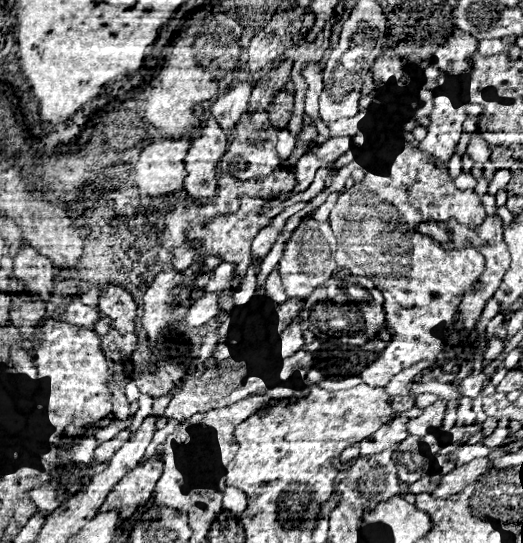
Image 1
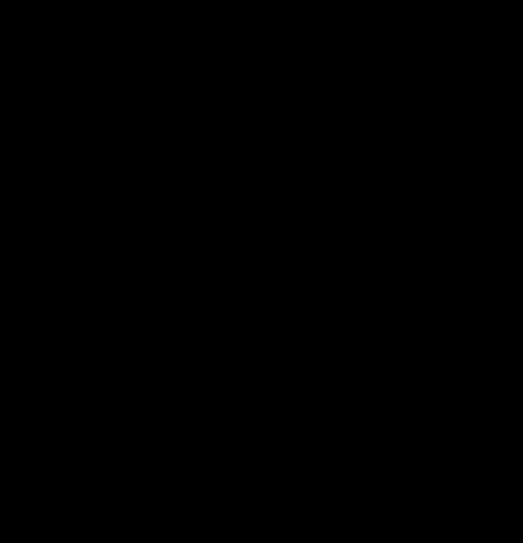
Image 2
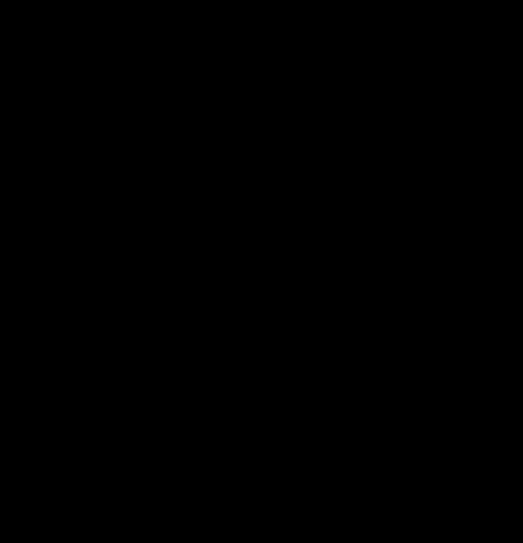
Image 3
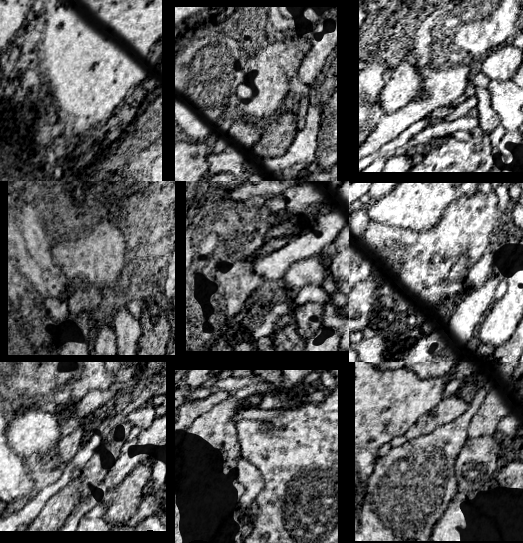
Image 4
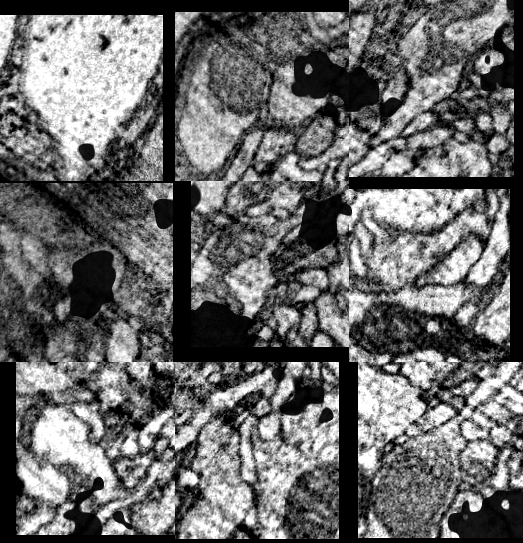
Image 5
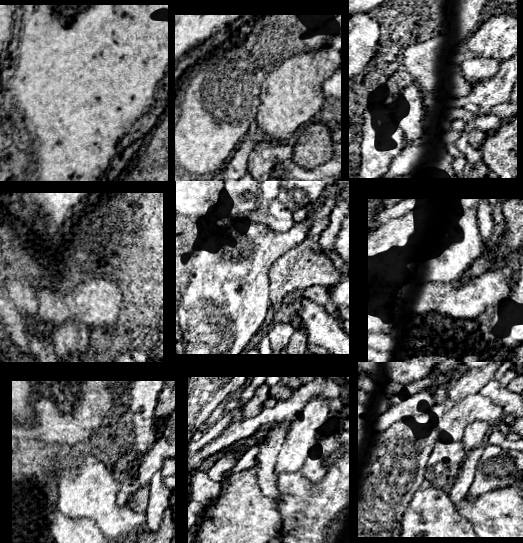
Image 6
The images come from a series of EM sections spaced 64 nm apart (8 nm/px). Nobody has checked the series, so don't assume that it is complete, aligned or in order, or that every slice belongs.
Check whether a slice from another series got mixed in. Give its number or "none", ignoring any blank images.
none

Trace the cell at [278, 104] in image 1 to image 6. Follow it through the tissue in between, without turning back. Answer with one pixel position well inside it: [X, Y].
[314, 148]

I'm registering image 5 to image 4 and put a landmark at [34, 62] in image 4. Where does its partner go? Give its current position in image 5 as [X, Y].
[24, 90]

